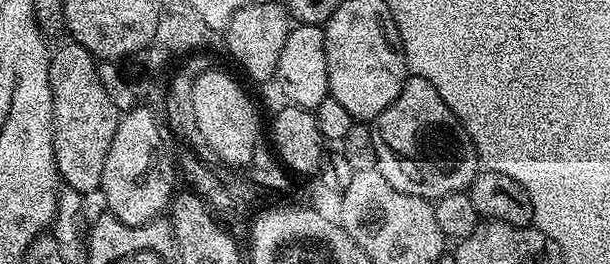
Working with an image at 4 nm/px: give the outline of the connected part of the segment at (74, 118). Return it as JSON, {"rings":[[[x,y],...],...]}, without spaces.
{"rings":[[[67,41],[56,51],[54,48],[49,85],[53,97],[53,145],[59,178],[80,195],[90,196],[90,191],[100,190],[101,169],[105,169],[105,157],[109,145],[113,145],[113,133],[117,133],[121,113],[113,101],[109,101],[109,93],[105,93],[101,85],[95,56],[74,41]]]}

